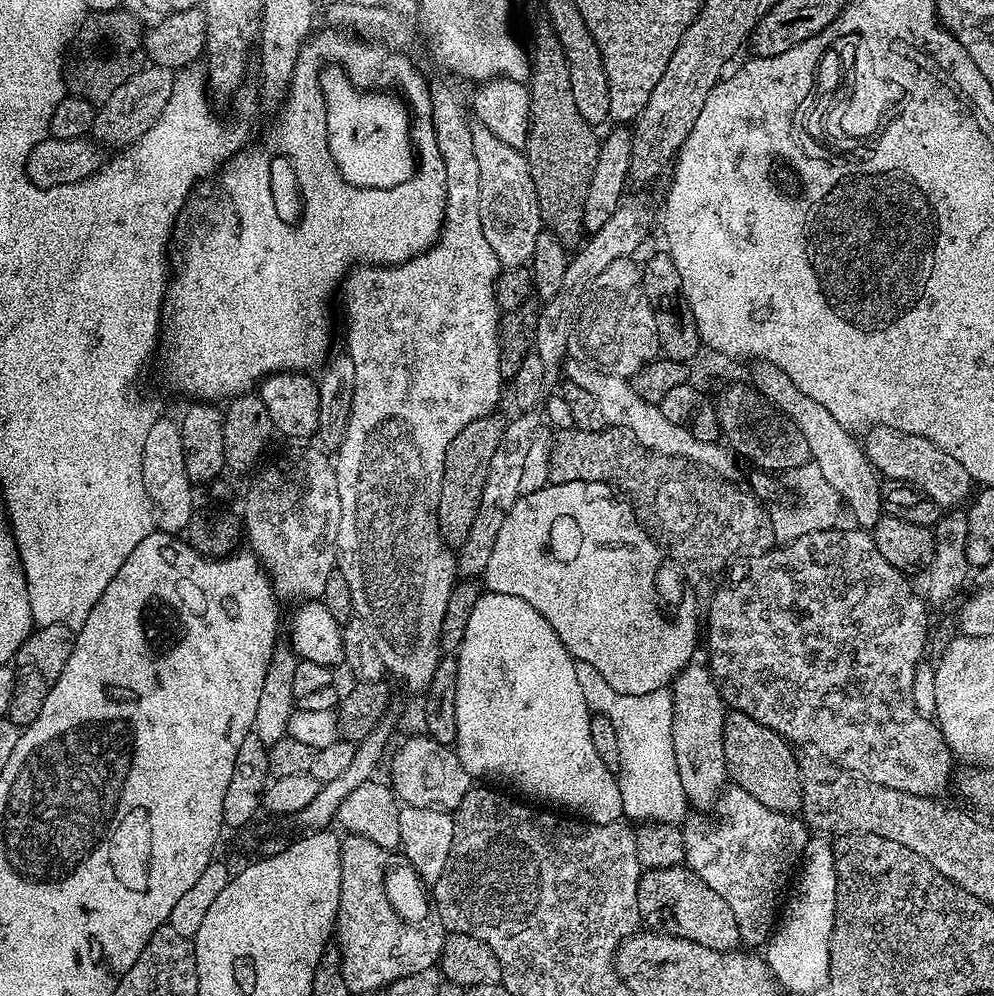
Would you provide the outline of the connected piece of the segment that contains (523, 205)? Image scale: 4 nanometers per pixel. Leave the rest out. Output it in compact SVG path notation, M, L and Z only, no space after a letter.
M472 124L474 158L478 161L478 214L482 214L482 234L490 242L490 250L505 269L522 268L531 261L534 241L542 231L538 194L530 178L528 157L521 149L506 146L486 126Z

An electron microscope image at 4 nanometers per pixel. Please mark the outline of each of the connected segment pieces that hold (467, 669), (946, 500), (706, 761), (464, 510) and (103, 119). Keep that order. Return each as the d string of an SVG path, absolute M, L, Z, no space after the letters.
M485 591L474 605L470 613L470 620L466 625L465 636L462 638L460 649L455 653L457 660L457 690L456 690L456 742L454 751L462 766L474 778L480 776L496 776L495 783L519 794L525 801L535 802L540 806L547 806L552 810L559 810L564 814L571 814L576 818L583 818L588 824L615 824L624 816L622 806L622 794L620 793L620 781L617 773L612 772L598 758L598 750L594 750L594 738L590 738L590 722L593 713L586 706L586 698L582 698L582 686L578 686L578 674L576 673L576 661L562 646L558 634L554 634L554 626L530 606L530 602L522 602L522 598L514 598L514 594L498 594Z
M876 426L869 432L872 433L868 441L863 441L862 447L869 462L884 480L901 480L913 484L915 488L930 494L930 498L934 498L934 502L938 502L944 510L959 509L973 495L974 481L970 474L966 474L966 466L962 466L958 458L950 458L950 454L934 446L934 442L908 432L897 432L894 428Z
M693 662L685 666L670 685L674 727L675 764L682 781L683 792L689 803L698 810L706 810L719 799L728 775L725 762L724 726L727 709L720 697L716 679L703 663Z
M500 414L483 416L470 422L470 426L464 426L462 430L458 430L458 438L454 438L454 442L450 442L450 450L446 450L446 462L442 474L442 494L438 494L438 518L440 519L440 535L443 536L444 543L449 546L459 546L466 542L470 526L473 525L474 518L477 517L483 487L486 486L490 458L493 457L498 444L502 441L505 425L506 420L500 417Z
M145 66L140 69L134 78L127 80L106 103L96 108L96 117L91 135L95 137L101 145L109 144L112 148L124 148L136 144L154 122L166 110L166 102L170 102L170 94L174 90L174 72L171 68L157 68L155 66Z

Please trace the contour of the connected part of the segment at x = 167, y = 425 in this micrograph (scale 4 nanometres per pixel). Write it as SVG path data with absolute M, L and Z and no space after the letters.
M161 418L154 422L154 426L150 426L150 434L146 434L146 446L142 446L142 482L154 505L156 528L161 532L183 533L198 504L192 501L194 485L186 474L186 454L180 426L175 419Z

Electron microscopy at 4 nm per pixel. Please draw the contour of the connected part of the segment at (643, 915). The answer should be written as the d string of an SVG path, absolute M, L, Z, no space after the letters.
M687 866L649 868L641 871L638 882L638 910L641 921L649 929L669 932L672 936L710 946L710 950L730 952L741 943L738 922L734 918L734 910L726 906L726 898L722 898L722 894L717 894L715 890L710 890L710 886L706 886L706 882L702 882L702 878L698 878L698 874L694 874Z

